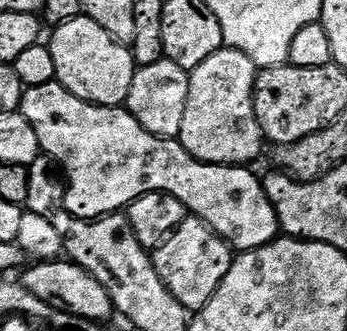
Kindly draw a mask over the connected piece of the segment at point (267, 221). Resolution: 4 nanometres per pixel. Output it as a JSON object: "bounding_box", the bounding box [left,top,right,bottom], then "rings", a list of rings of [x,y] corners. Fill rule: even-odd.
{"bounding_box":[19,82,279,253],"rings":[[[56,82],[44,84],[43,86],[35,86],[34,88],[26,88],[23,95],[21,95],[19,111],[22,116],[27,118],[27,122],[31,122],[31,126],[35,130],[35,138],[39,138],[39,146],[41,147],[42,153],[44,153],[50,161],[56,162],[56,160],[58,160],[58,162],[61,163],[61,168],[65,171],[66,176],[64,176],[64,179],[67,181],[63,203],[65,209],[69,211],[69,215],[76,218],[76,220],[99,220],[102,216],[112,216],[120,213],[122,210],[128,209],[129,204],[139,198],[143,198],[143,194],[147,194],[148,192],[169,192],[175,198],[179,198],[179,202],[183,202],[183,206],[188,215],[197,216],[202,222],[209,224],[211,230],[215,230],[215,234],[219,234],[229,243],[229,247],[236,250],[238,253],[249,252],[252,248],[261,248],[264,244],[270,244],[271,241],[278,239],[279,225],[277,223],[277,215],[265,193],[262,177],[260,175],[257,177],[255,173],[249,172],[253,170],[250,170],[248,167],[234,166],[231,164],[204,164],[203,161],[196,160],[196,158],[181,145],[180,139],[164,140],[161,136],[156,136],[147,130],[143,130],[143,126],[139,126],[137,119],[124,107],[108,108],[107,106],[99,106],[91,102],[83,102],[83,98],[75,98],[75,94],[71,94],[62,84]]]}

